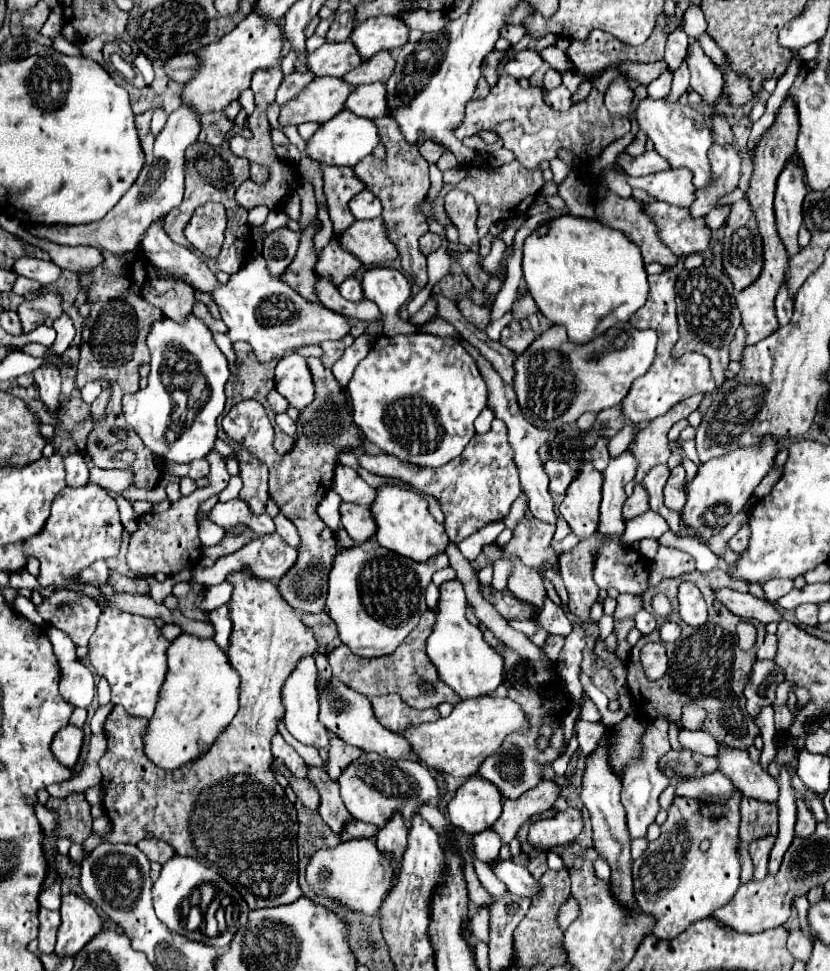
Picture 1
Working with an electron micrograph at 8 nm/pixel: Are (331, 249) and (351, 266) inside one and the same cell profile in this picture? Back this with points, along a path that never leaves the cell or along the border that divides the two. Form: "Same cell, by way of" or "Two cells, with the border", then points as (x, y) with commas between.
Same cell, by way of (331, 268)

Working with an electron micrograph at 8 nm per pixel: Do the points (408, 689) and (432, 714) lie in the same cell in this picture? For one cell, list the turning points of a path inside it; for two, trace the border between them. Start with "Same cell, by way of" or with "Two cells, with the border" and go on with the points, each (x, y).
Two cells, with the border (371, 699), (374, 696), (394, 693), (399, 694), (400, 698), (402, 698), (402, 700), (412, 708), (417, 708), (418, 710), (437, 708)

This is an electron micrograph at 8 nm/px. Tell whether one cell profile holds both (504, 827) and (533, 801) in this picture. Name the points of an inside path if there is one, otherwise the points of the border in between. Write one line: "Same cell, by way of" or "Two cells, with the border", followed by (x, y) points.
Same cell, by way of (517, 813)

